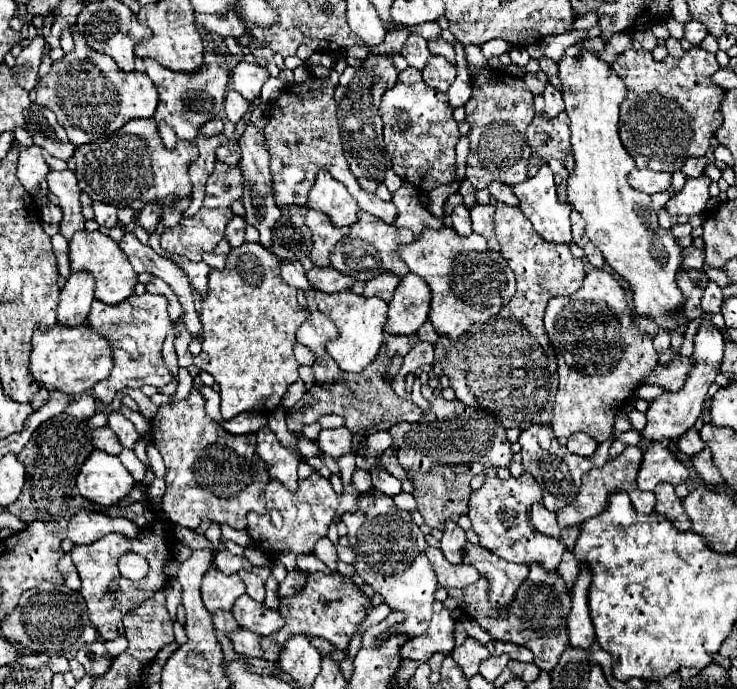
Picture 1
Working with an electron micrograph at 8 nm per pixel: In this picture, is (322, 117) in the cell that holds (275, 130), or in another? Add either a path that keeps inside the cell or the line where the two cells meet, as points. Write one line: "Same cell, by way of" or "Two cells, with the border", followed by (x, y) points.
Same cell, by way of (300, 124)

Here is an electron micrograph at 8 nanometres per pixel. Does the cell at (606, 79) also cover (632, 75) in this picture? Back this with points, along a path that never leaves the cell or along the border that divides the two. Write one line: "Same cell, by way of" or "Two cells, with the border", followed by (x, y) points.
Two cells, with the border (612, 66), (613, 70), (623, 79), (628, 90), (626, 98), (620, 107), (619, 134), (627, 152), (632, 156)

